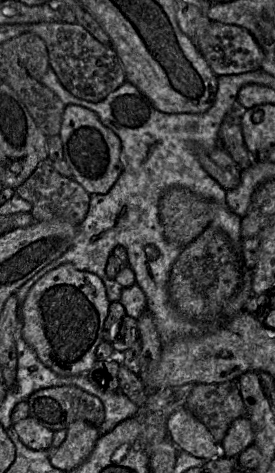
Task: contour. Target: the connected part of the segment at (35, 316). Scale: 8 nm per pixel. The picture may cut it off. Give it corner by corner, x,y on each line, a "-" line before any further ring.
63,264
59,267
51,270
47,274
45,274
42,278
40,278
29,290
22,307
22,315
23,315
23,326
21,329
21,334
25,342
34,350
39,360
50,370
61,375
61,376
77,376
77,375
85,375
96,362
96,349
98,345
104,341
103,331
104,331
104,322
108,315
110,302
107,298
105,287
101,279
86,271
80,271
76,269
72,264

